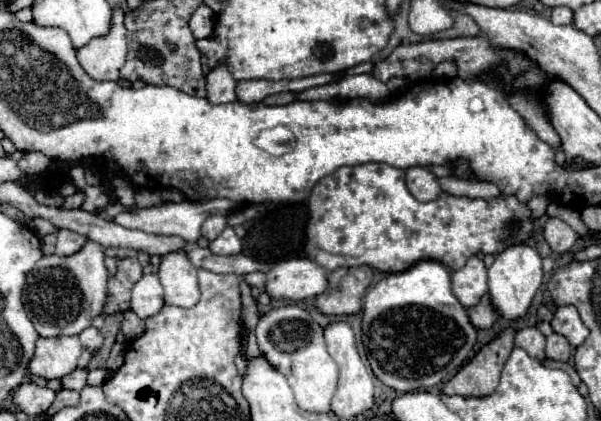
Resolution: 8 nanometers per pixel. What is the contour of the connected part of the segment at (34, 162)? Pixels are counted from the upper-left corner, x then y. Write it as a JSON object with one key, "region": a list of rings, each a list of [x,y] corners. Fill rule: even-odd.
{"region":[[[27,153],[27,155],[23,155],[23,159],[19,161],[19,167],[21,167],[27,175],[43,173],[49,165],[51,165],[51,159],[45,157],[45,155],[41,155],[41,153]]]}

